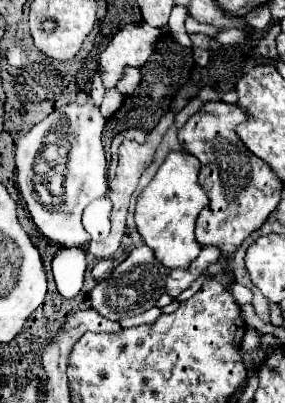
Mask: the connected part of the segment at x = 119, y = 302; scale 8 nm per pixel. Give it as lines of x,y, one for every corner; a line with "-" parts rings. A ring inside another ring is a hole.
147,245
137,247
131,251
131,255
113,269
113,273
95,285
95,289
89,293
91,305
107,319
121,321
127,317
135,317
145,313
151,307
157,307
157,301
161,295
165,295
165,279
169,271
163,267
163,263
155,257
153,249
147,249

